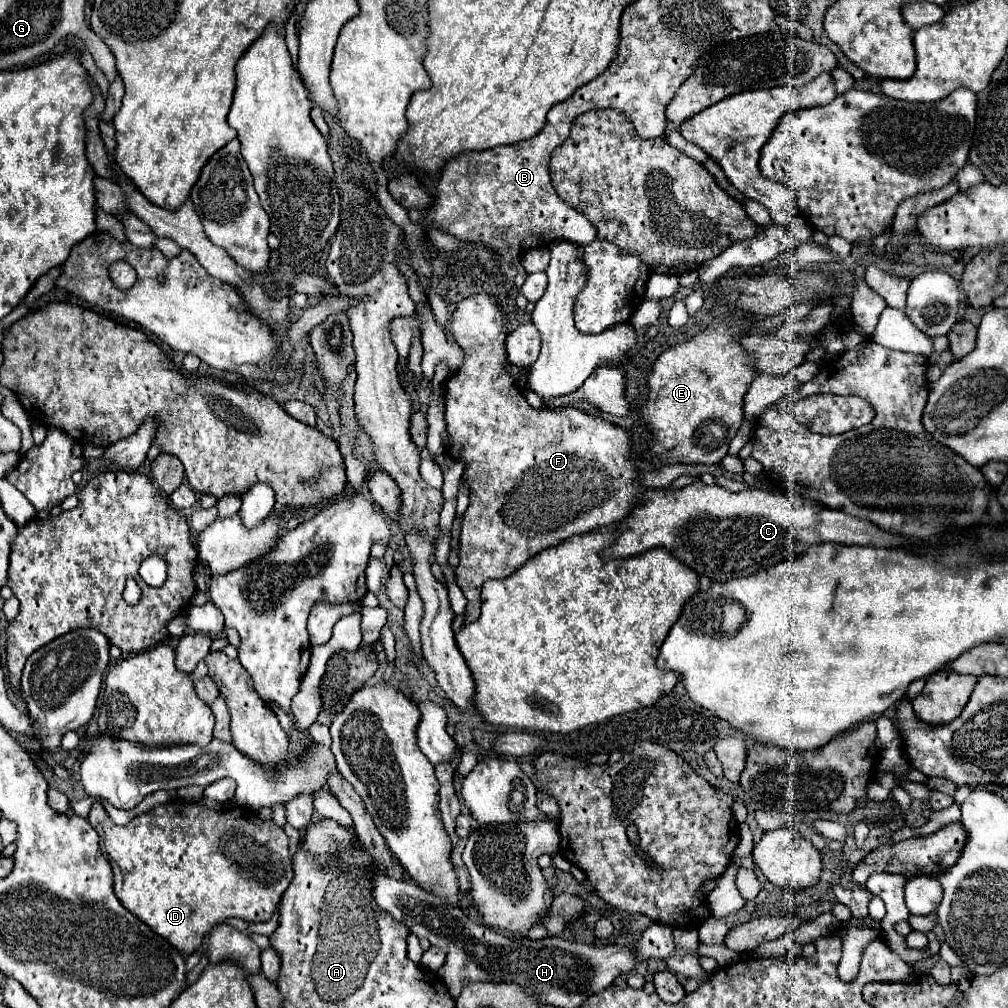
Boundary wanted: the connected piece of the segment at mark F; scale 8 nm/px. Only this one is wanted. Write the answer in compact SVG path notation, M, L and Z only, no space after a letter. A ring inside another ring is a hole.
M478 293L474 297L466 297L458 303L456 311L450 315L450 335L454 339L454 343L458 343L458 347L462 349L464 357L462 357L462 371L456 371L448 377L446 385L444 385L444 405L446 405L446 429L450 433L450 445L446 449L446 453L456 459L456 461L466 461L468 467L464 471L464 477L468 481L470 487L470 505L468 511L464 513L464 521L462 521L462 535L460 535L460 565L456 567L456 581L460 585L460 589L464 591L468 605L466 605L466 623L472 623L480 617L480 585L488 579L502 579L512 575L512 571L516 571L520 565L524 565L530 557L534 557L536 553L554 547L574 535L584 535L584 533L592 533L604 527L612 527L616 523L620 523L634 507L634 499L636 495L642 495L646 491L646 487L642 487L638 483L638 469L634 467L634 461L630 459L630 435L618 427L612 425L600 417L592 417L586 415L578 409L572 407L556 407L556 409L534 409L526 403L524 395L520 393L520 389L516 387L514 379L510 379L510 373L506 371L508 367L508 355L506 355L506 315L502 311L502 307L498 305L496 299L492 299L488 293Z

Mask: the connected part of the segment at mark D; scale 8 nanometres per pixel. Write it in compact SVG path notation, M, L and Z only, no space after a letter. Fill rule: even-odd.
M182 799L158 805L148 813L134 817L128 825L118 827L98 801L88 813L92 827L104 833L104 851L112 859L114 893L120 903L144 921L154 933L164 937L184 957L202 947L204 937L216 923L230 917L240 917L248 923L268 921L278 907L282 893L292 881L292 865L288 857L288 837L274 821L262 821L256 811L248 807L232 807L215 811L198 803Z

